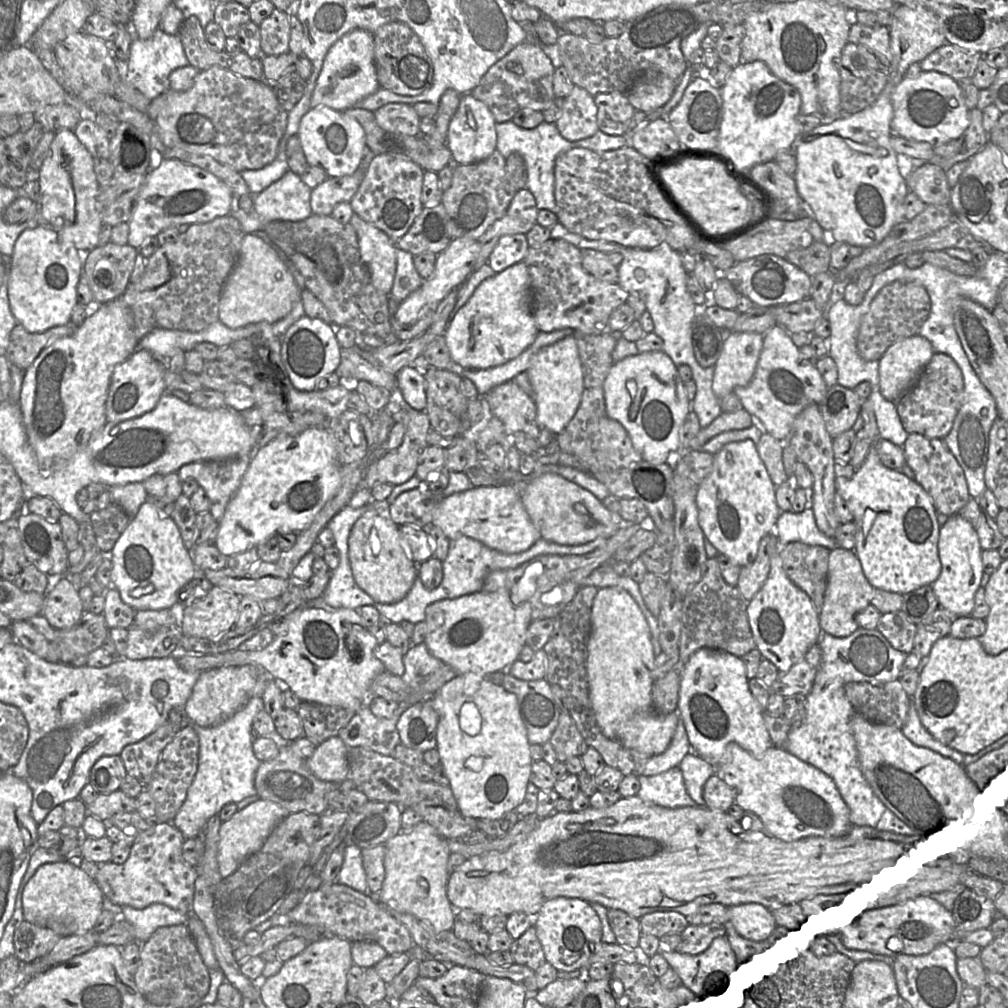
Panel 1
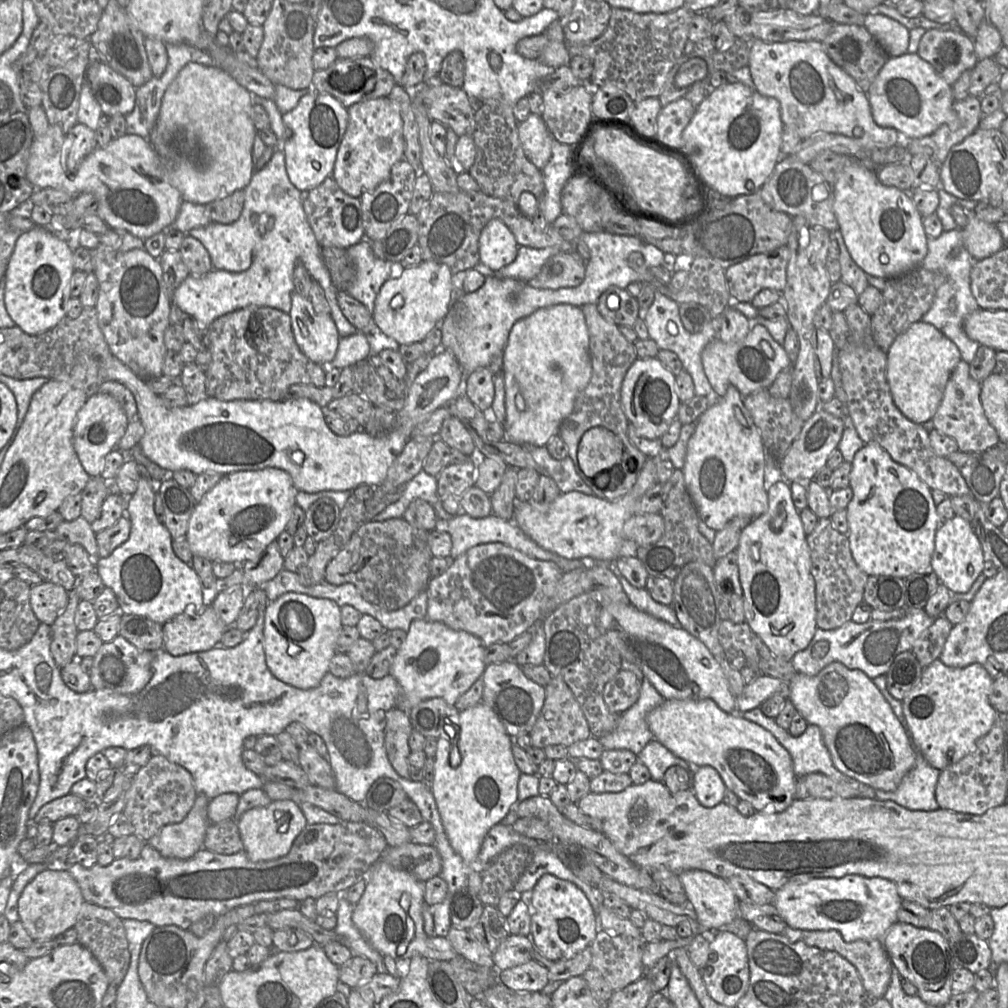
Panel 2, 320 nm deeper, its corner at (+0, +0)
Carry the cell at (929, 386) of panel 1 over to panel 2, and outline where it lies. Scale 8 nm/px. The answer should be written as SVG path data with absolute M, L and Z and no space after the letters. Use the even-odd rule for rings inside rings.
M963 359L952 372L931 420L936 430L956 441L961 452L984 452L1000 443L999 435L987 419L981 403L981 383L970 375L969 363Z

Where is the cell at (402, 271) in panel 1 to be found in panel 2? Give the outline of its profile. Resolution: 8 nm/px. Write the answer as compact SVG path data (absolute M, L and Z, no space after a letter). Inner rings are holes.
M362 239L358 243L349 246L346 250L356 269L355 280L347 288L346 292L360 301L367 308L369 313L373 315L375 299L381 286L390 278L392 262L377 258L372 251L369 240L367 239Z

